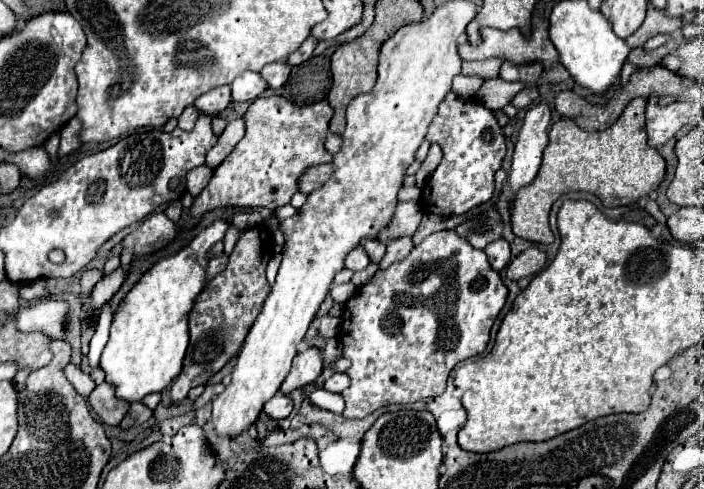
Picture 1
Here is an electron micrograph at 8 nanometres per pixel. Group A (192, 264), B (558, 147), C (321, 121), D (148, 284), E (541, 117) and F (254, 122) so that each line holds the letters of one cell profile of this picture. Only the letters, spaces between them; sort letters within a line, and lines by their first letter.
A D
B
C F
E

